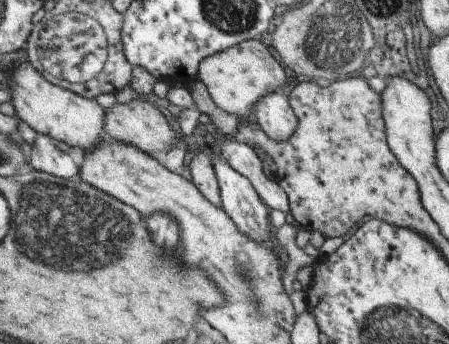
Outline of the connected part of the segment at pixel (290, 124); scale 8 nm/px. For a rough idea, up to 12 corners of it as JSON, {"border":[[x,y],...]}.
{"border":[[274,91],[258,101],[257,122],[289,141],[300,119],[291,97]]}

